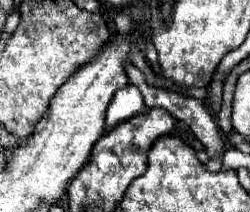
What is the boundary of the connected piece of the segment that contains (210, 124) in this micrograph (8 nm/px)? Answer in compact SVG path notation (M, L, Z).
M128 65L128 77L130 77L130 83L134 83L142 91L144 103L148 107L164 107L172 117L176 117L178 121L184 121L192 129L196 139L206 147L206 153L210 157L224 151L224 139L220 137L214 117L208 113L202 101L174 93L170 89L156 89L146 85L146 81L140 79L140 71L132 65Z

